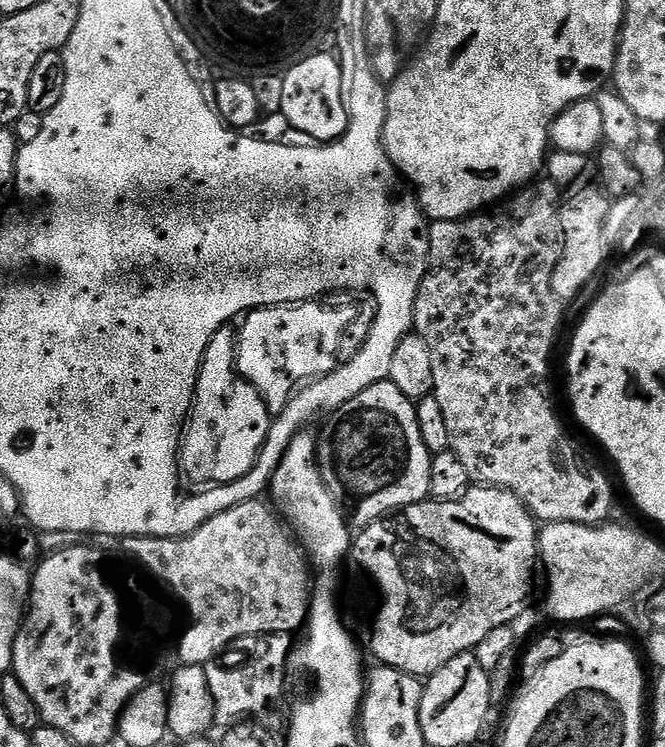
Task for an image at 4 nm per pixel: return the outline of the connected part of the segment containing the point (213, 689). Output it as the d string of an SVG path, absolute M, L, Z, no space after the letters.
M262 656L254 658L242 666L225 669L221 661L208 661L207 682L210 694L214 698L215 725L221 728L231 727L233 722L241 718L264 718L278 696L286 692L287 659L280 656Z

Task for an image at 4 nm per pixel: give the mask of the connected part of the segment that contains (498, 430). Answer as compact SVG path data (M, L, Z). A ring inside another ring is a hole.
M547 178L540 179L521 187L487 210L464 216L460 220L431 221L428 266L413 306L414 332L426 342L430 370L434 370L431 395L435 396L438 406L442 406L442 418L446 418L446 430L450 430L452 443L450 450L458 454L458 459L466 465L466 470L472 475L473 481L480 486L510 490L527 506L537 521L544 524L574 522L598 525L611 517L608 515L612 512L612 500L608 496L592 496L592 480L588 477L587 470L580 465L580 460L576 457L576 448L572 445L563 422L556 417L556 408L552 405L552 388L548 385L548 363L552 360L552 347L556 344L556 335L559 334L560 323L564 320L565 305L552 285L556 267L563 254L564 234L560 221L561 185Z

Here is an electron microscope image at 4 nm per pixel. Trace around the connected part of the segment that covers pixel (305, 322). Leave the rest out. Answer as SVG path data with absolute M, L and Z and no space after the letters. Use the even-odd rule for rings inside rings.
M328 302L253 308L243 317L244 325L238 328L236 371L256 388L272 418L289 407L297 391L296 384L303 380L328 378L337 371L336 359L340 356L340 343L352 320L352 312L348 308L331 308L324 303Z

